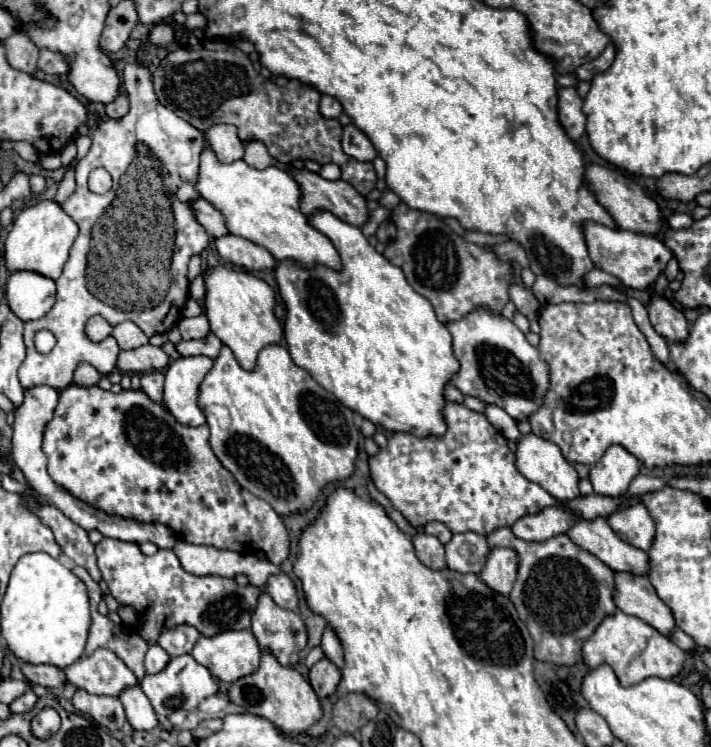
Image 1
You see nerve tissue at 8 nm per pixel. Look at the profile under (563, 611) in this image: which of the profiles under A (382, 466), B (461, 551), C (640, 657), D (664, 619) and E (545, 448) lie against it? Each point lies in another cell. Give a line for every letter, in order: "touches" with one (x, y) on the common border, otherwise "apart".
A: touches (498, 529)
B: touches (488, 542)
C: touches (593, 632)
D: touches (613, 591)
E: apart

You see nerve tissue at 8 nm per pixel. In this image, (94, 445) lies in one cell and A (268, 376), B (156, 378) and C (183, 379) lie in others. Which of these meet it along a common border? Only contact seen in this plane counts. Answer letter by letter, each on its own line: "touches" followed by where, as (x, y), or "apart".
A: touches (235, 477)
B: touches (149, 397)
C: touches (179, 421)

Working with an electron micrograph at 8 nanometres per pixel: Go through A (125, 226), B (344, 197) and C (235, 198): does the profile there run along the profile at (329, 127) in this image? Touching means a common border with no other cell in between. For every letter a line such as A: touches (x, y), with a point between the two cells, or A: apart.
A: touches (171, 109)
B: touches (353, 187)
C: touches (281, 165)

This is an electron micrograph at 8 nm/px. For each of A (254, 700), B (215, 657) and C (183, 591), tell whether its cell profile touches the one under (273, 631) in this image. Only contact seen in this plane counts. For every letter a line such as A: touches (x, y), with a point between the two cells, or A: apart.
A: touches (276, 657)
B: touches (255, 639)
C: touches (253, 609)

